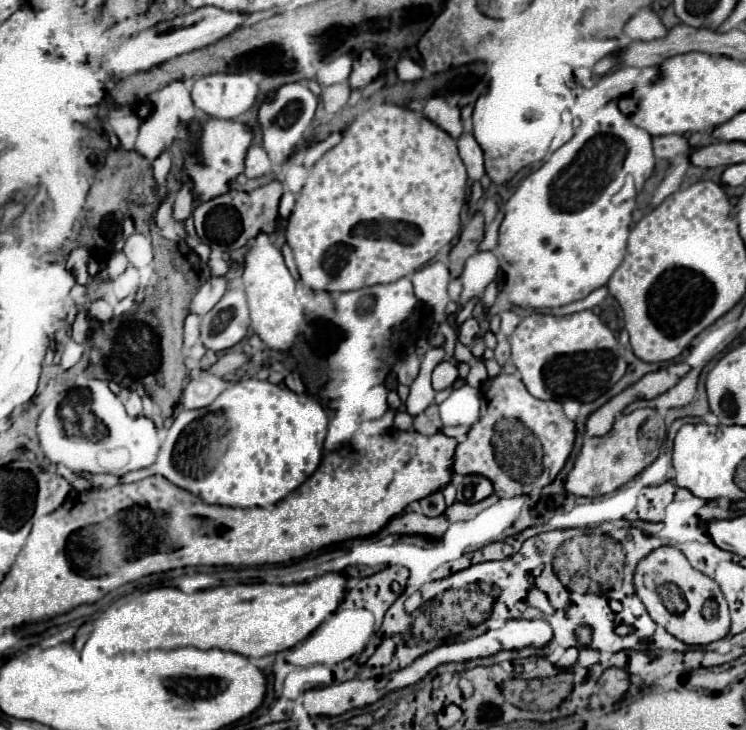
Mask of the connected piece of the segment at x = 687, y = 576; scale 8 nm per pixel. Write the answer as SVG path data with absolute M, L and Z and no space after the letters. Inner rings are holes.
M661 546L653 552L649 552L635 568L633 574L633 584L635 584L635 594L641 598L641 602L645 604L649 616L663 626L669 634L673 634L677 640L685 642L685 644L695 644L695 646L705 646L709 642L715 642L723 636L727 636L729 632L729 610L727 610L727 602L719 590L719 584L715 580L711 580L709 576L705 576L703 572L695 570L687 558L683 556L683 552L675 546ZM665 582L675 582L685 600L687 600L687 610L683 614L671 614L659 594L657 588Z

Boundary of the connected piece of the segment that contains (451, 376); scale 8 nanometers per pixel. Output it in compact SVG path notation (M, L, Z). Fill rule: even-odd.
M443 360L435 366L433 370L433 388L435 390L443 390L443 388L451 388L457 380L457 366L449 360Z

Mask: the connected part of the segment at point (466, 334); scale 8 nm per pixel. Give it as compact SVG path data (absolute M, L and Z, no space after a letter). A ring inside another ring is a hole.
M475 318L465 320L465 322L459 326L459 332L457 332L459 342L461 342L461 344L465 344L465 346L469 346L469 344L473 342L473 338L475 338L475 334L477 334L477 332L479 332L479 322L477 322Z

